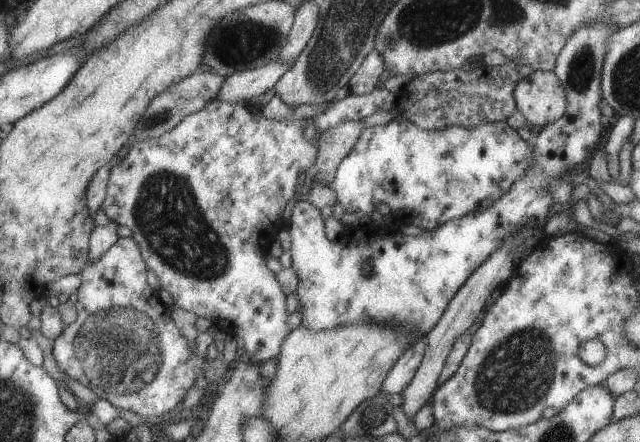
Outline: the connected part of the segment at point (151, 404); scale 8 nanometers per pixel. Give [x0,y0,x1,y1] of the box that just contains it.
[51,236,213,417]

